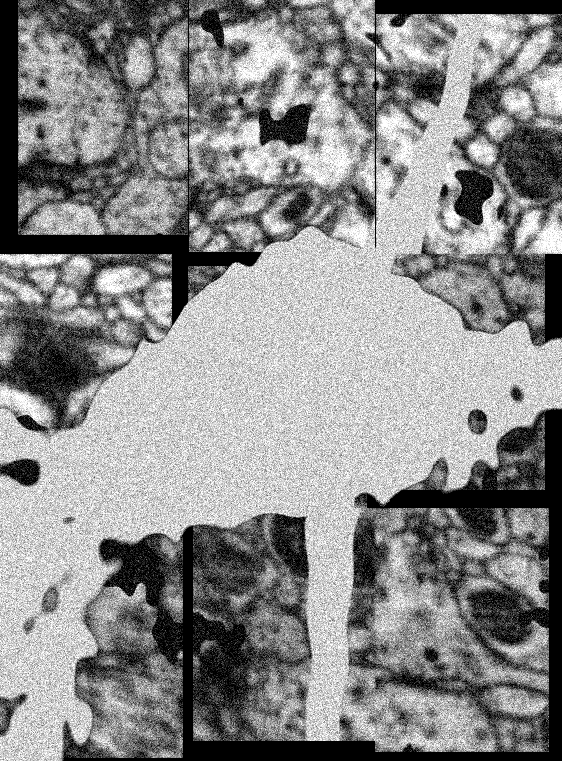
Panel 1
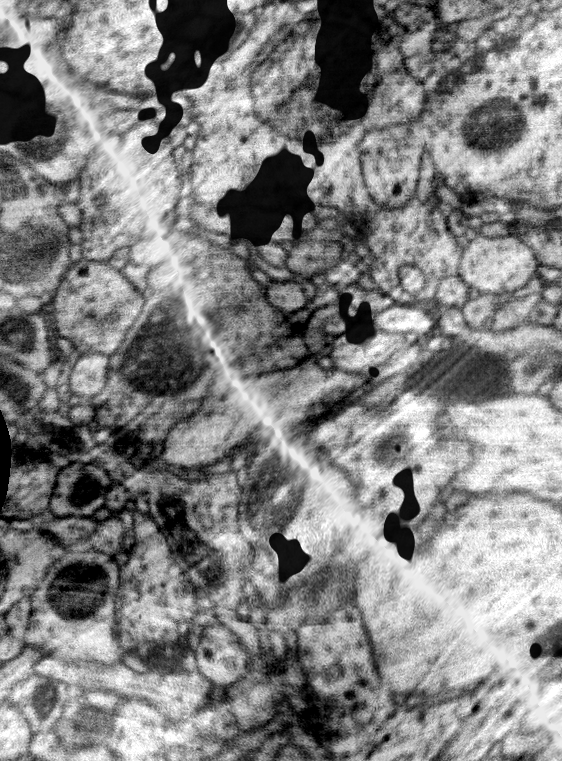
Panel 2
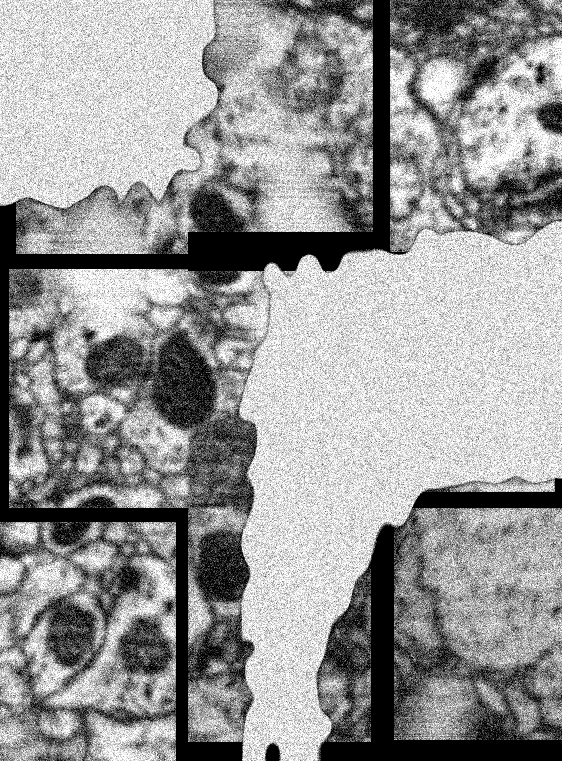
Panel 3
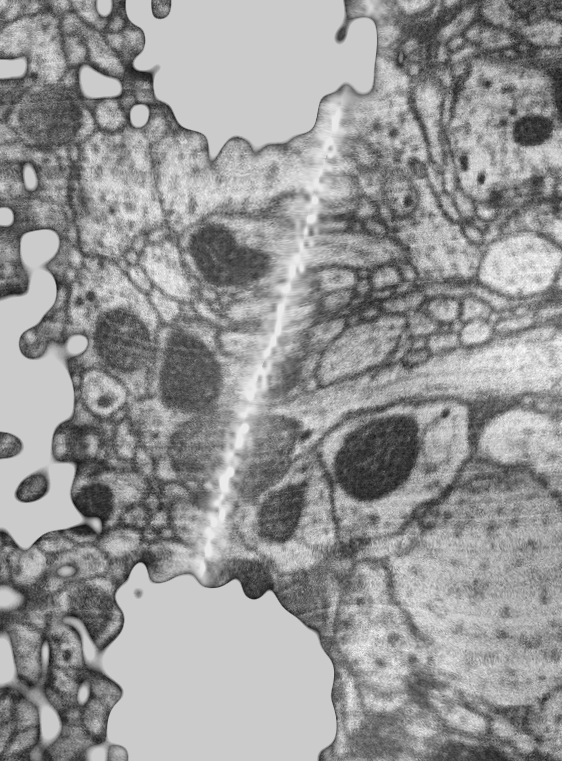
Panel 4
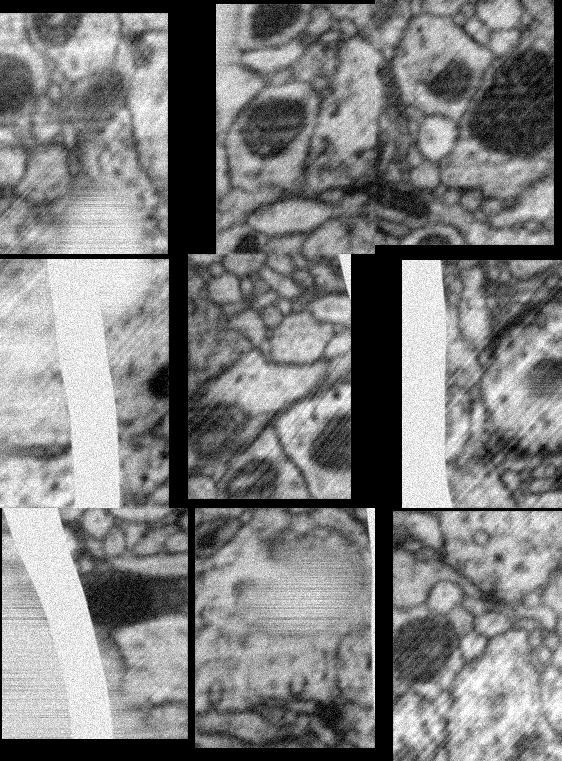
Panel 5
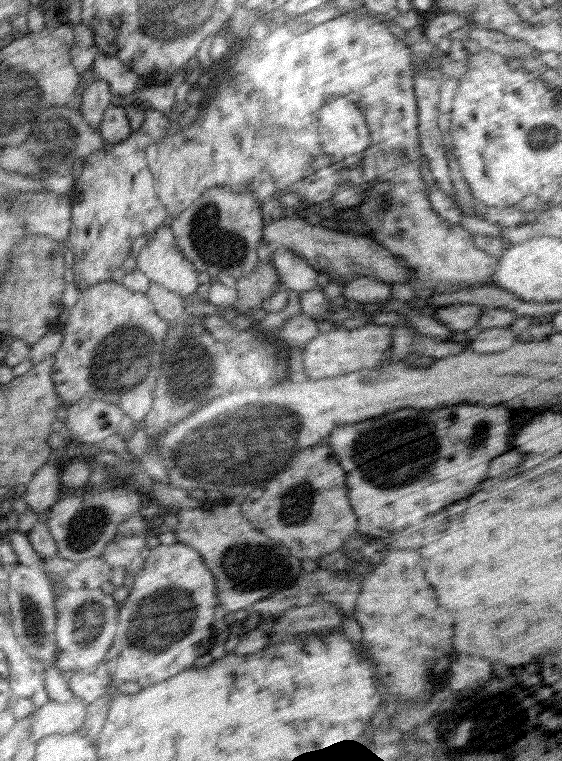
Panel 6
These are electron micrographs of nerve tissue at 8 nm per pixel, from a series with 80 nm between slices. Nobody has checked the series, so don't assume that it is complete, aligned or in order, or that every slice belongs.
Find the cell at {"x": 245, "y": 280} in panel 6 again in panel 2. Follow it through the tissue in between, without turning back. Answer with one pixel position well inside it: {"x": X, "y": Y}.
{"x": 315, "y": 257}

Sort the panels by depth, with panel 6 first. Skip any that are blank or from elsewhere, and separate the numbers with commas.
6, 4, 3, 1, 5, 2

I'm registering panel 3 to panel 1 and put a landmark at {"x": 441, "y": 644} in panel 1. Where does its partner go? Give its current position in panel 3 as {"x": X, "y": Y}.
{"x": 128, "y": 674}

